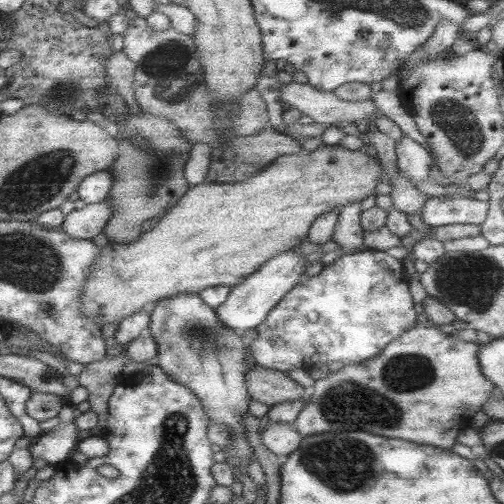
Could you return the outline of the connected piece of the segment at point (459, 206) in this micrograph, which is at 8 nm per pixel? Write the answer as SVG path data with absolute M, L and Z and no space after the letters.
M441 195L430 197L421 210L422 221L431 227L450 224L481 226L487 214L488 203L464 196Z

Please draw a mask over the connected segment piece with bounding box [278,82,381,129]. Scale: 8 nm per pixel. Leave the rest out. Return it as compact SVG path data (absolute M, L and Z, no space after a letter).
M292 82L289 85L282 84L278 92L280 92L280 100L286 106L298 110L301 115L310 117L315 124L322 125L326 129L342 122L354 123L360 127L373 126L376 119L381 116L371 99L346 102L346 100L340 100L333 92L320 92L308 84L298 84L298 82Z

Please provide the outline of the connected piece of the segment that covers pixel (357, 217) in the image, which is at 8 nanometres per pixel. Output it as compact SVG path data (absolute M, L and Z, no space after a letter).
M354 201L339 210L331 240L337 242L343 249L358 250L357 246L364 241L364 231L361 226L362 207L360 202Z

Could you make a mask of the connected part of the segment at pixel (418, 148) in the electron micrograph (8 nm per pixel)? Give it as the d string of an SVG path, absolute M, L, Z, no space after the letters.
M406 136L396 142L397 166L402 174L412 182L424 182L429 179L432 166L430 151L424 145L412 141Z

